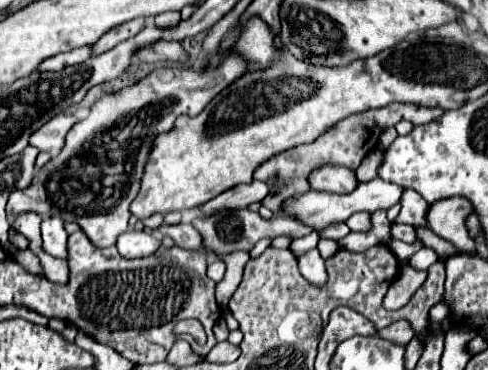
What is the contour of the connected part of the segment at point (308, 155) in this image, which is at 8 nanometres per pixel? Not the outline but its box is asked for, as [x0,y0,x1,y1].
[255,104,443,214]

